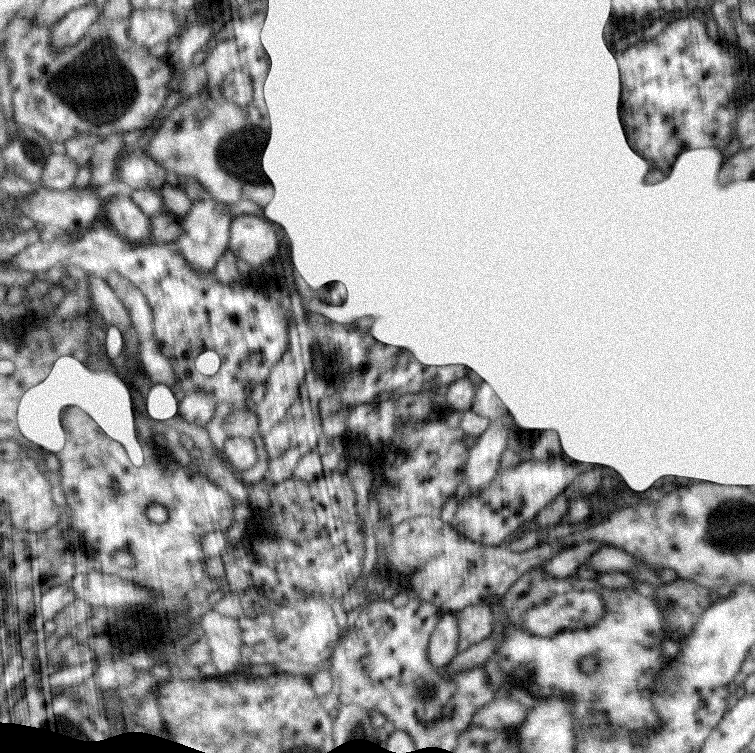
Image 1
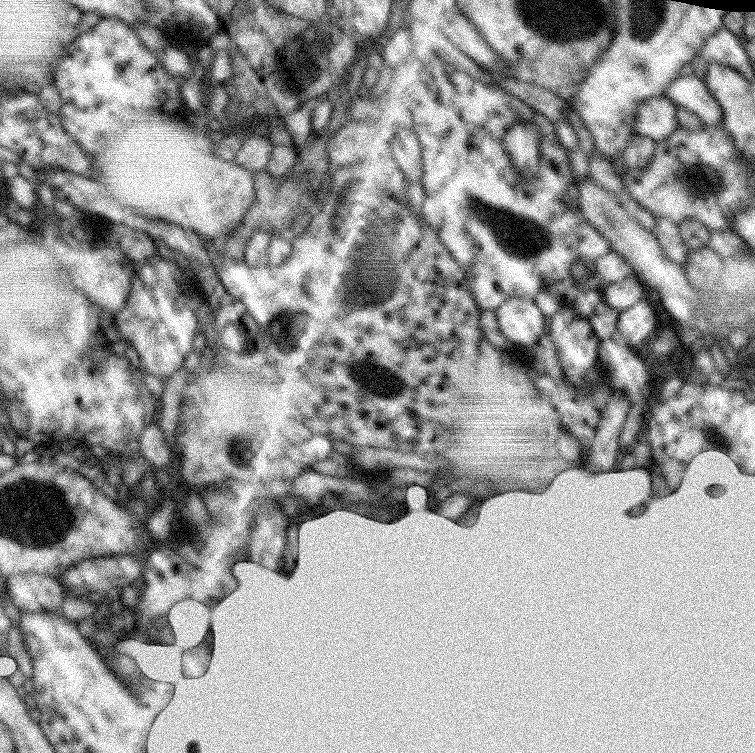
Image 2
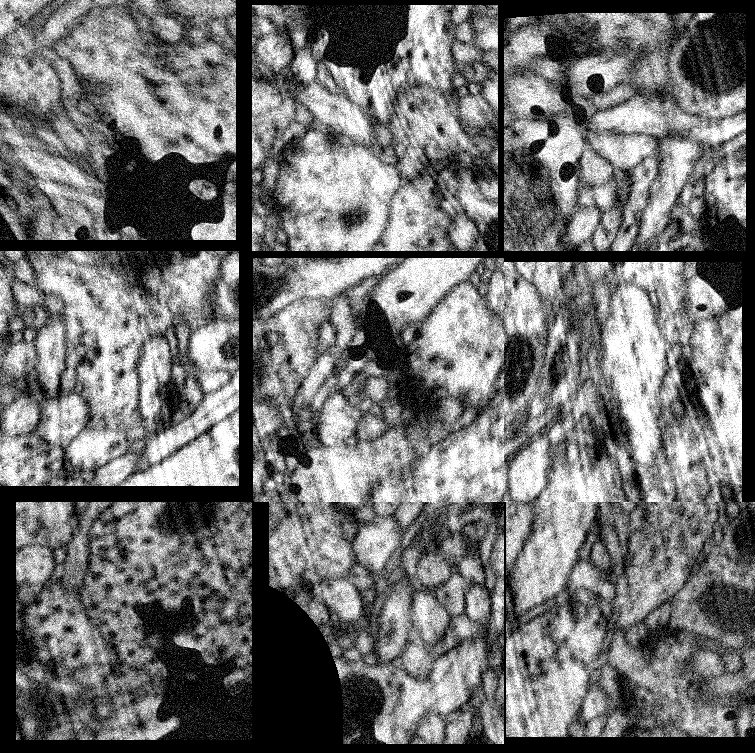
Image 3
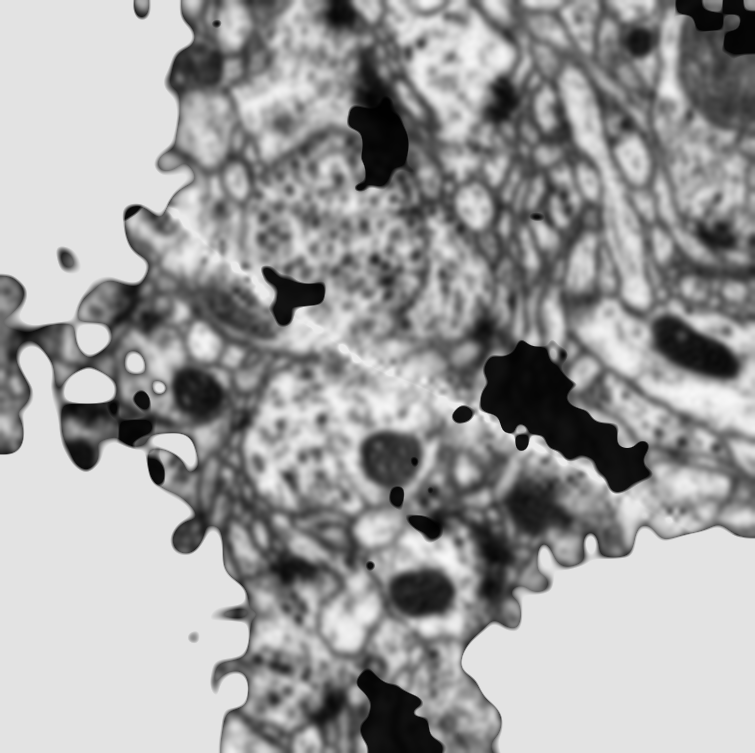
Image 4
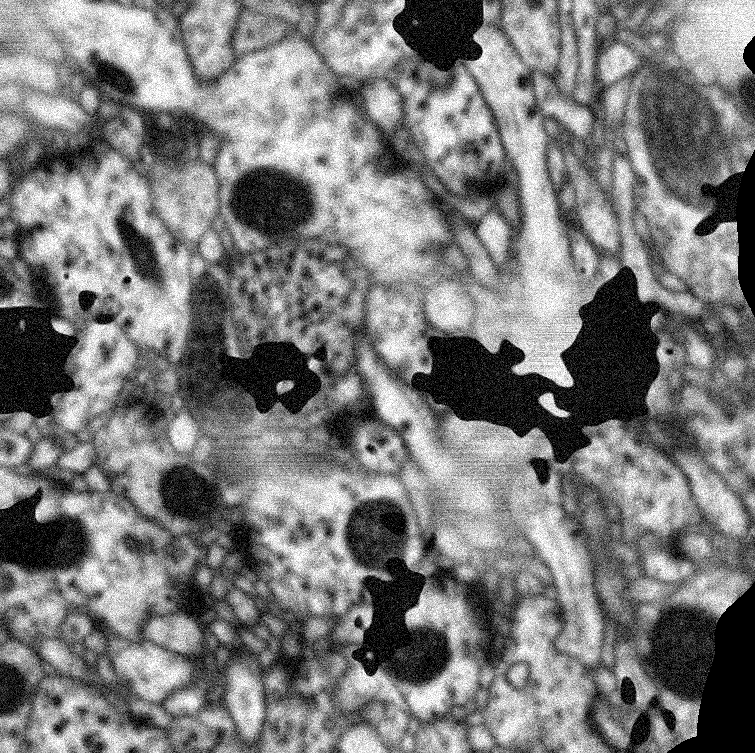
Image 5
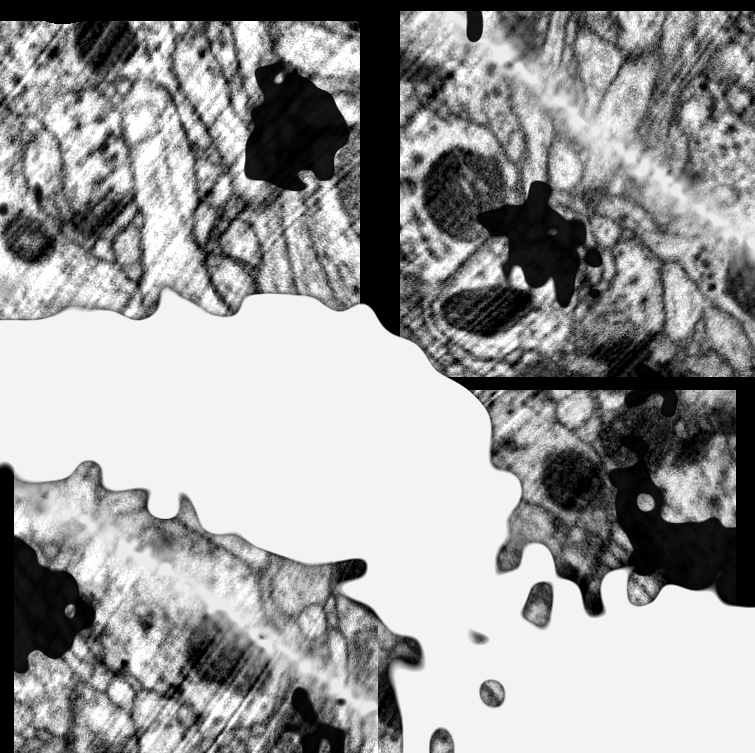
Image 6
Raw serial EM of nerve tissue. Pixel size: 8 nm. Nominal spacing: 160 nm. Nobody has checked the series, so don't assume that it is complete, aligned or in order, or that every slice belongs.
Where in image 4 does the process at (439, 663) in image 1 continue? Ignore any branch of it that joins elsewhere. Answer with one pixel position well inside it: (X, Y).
(248, 560)

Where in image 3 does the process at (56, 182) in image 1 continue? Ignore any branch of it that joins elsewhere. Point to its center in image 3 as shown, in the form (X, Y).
(379, 539)

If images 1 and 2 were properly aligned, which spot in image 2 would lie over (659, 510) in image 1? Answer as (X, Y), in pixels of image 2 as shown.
(113, 506)

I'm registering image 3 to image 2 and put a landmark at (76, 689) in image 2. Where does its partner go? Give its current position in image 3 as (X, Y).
(220, 457)

